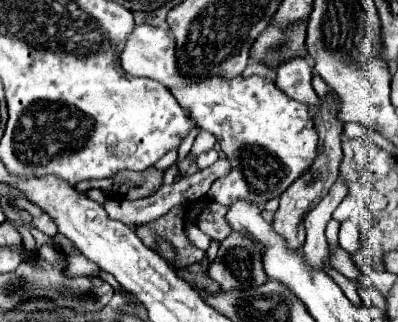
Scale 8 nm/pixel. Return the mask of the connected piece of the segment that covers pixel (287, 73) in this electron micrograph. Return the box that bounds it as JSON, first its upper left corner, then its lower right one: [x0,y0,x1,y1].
[276,58,320,108]

